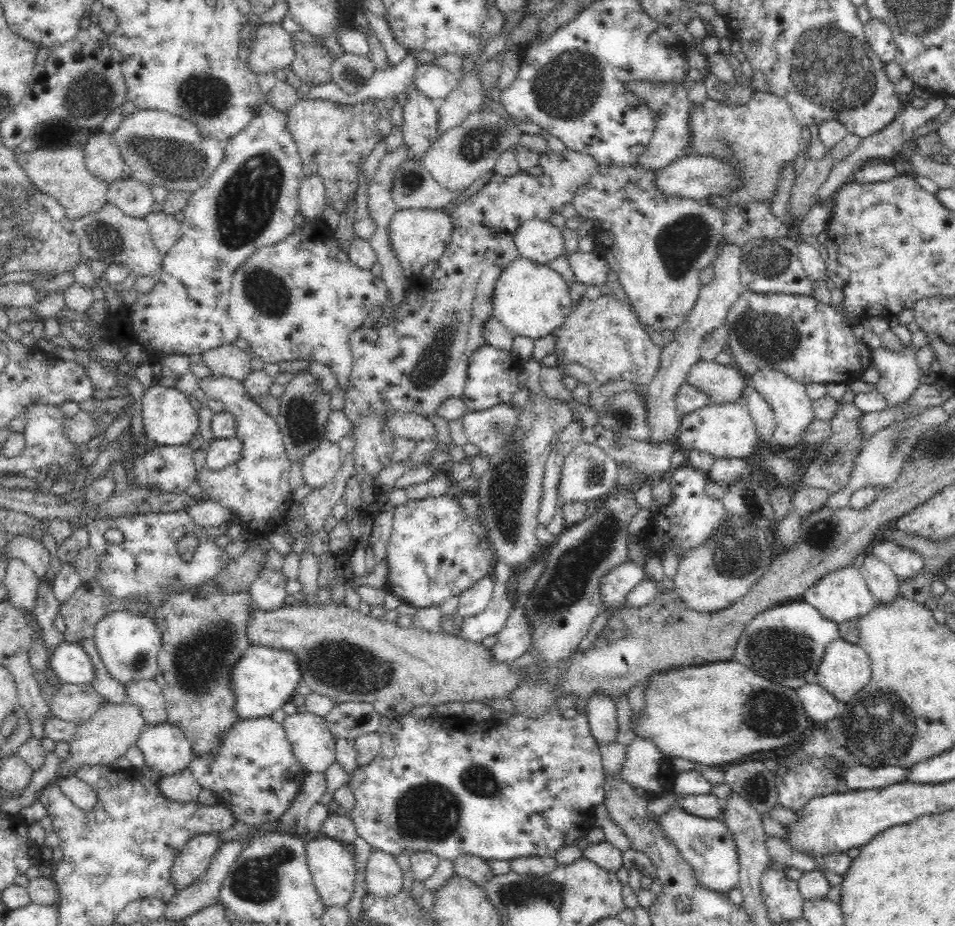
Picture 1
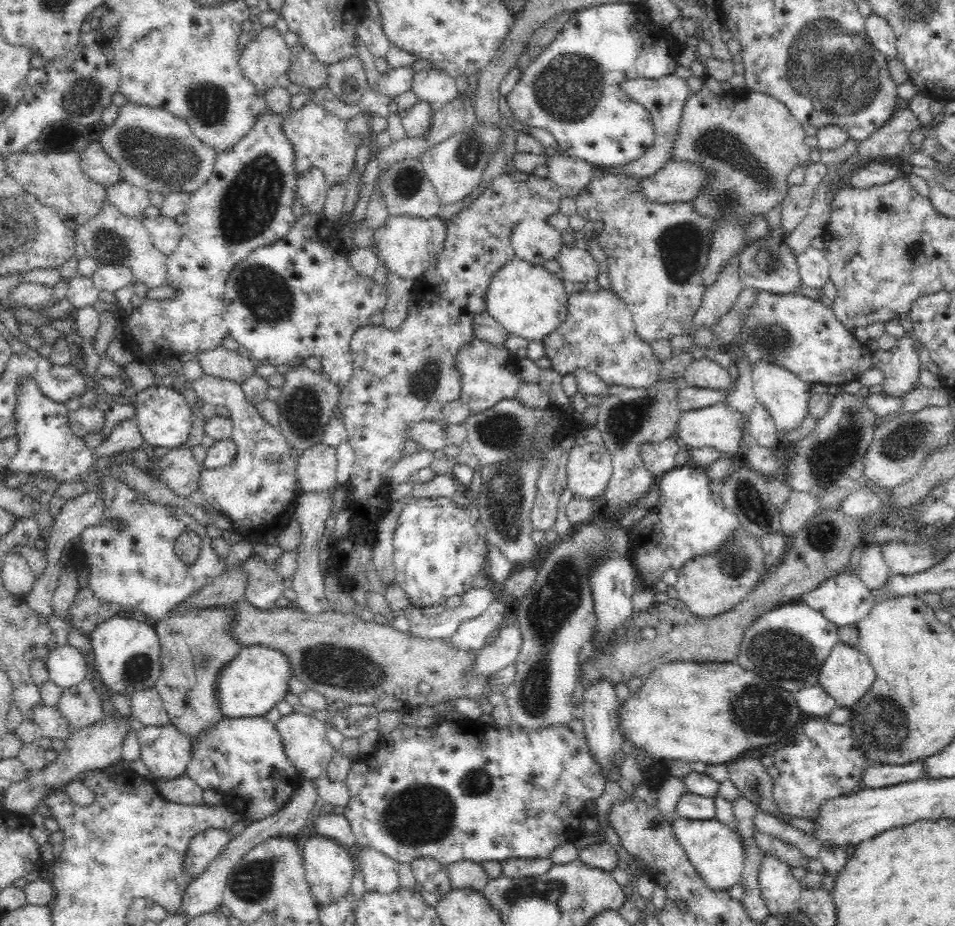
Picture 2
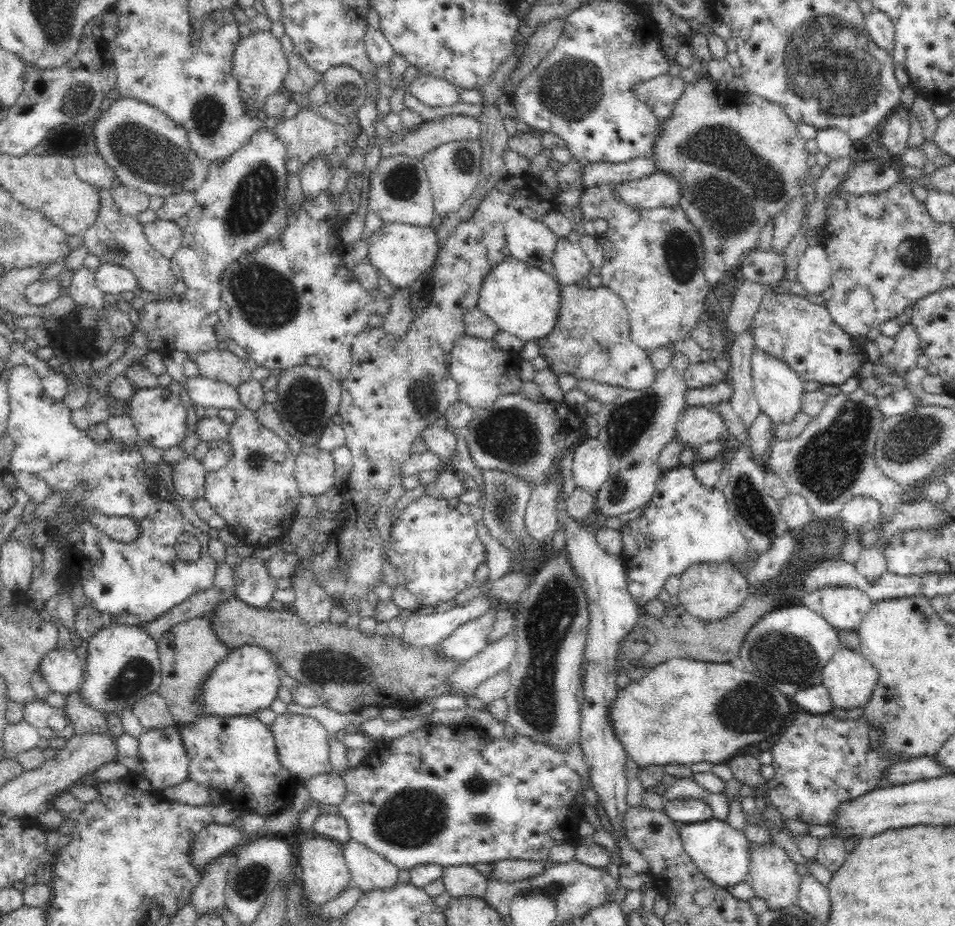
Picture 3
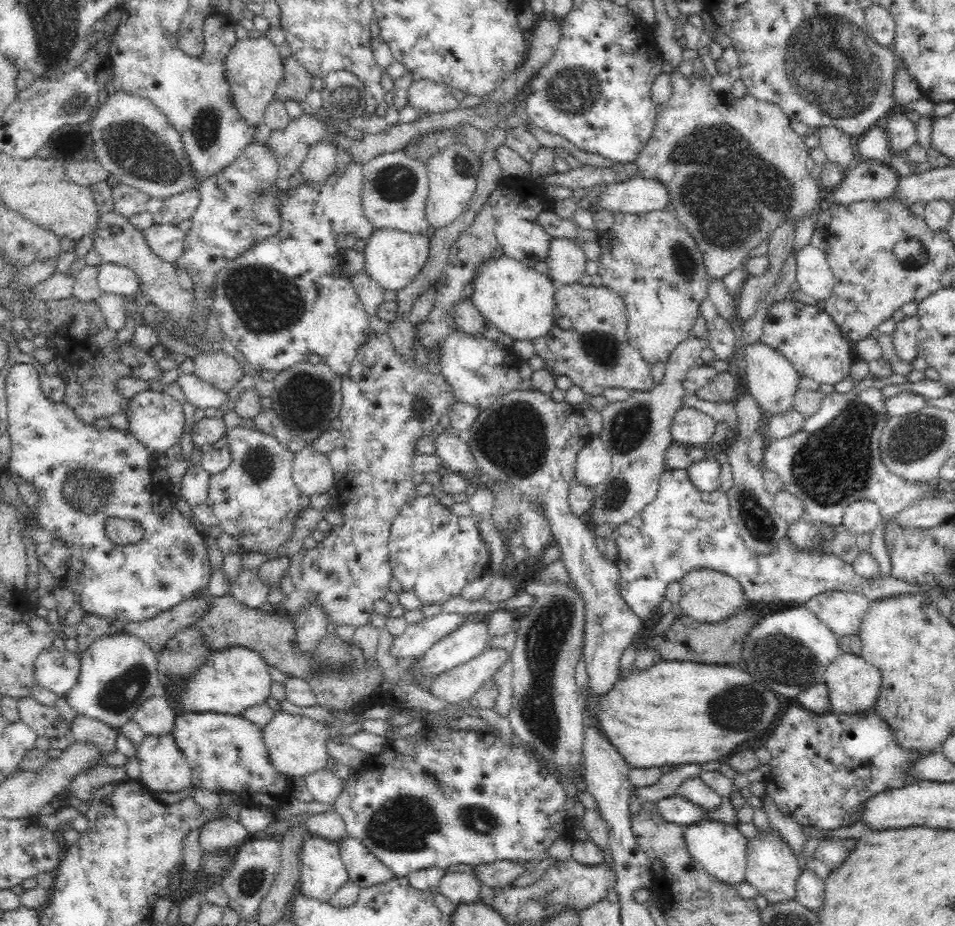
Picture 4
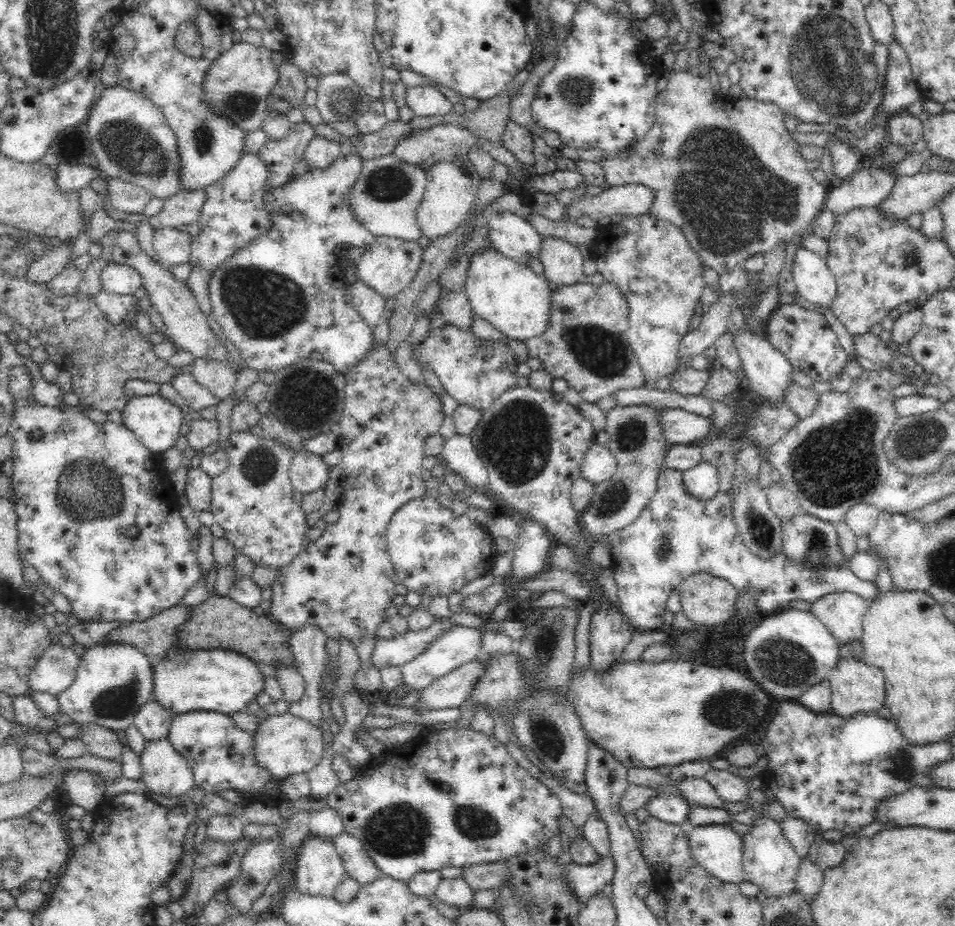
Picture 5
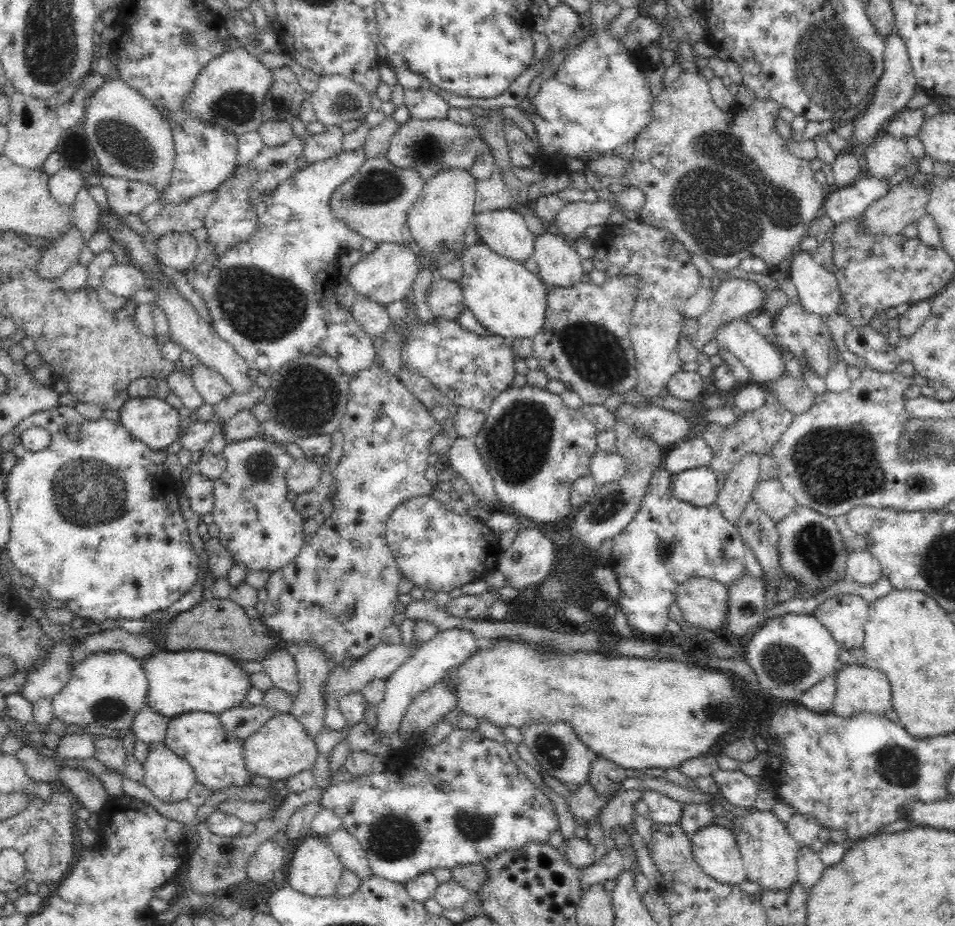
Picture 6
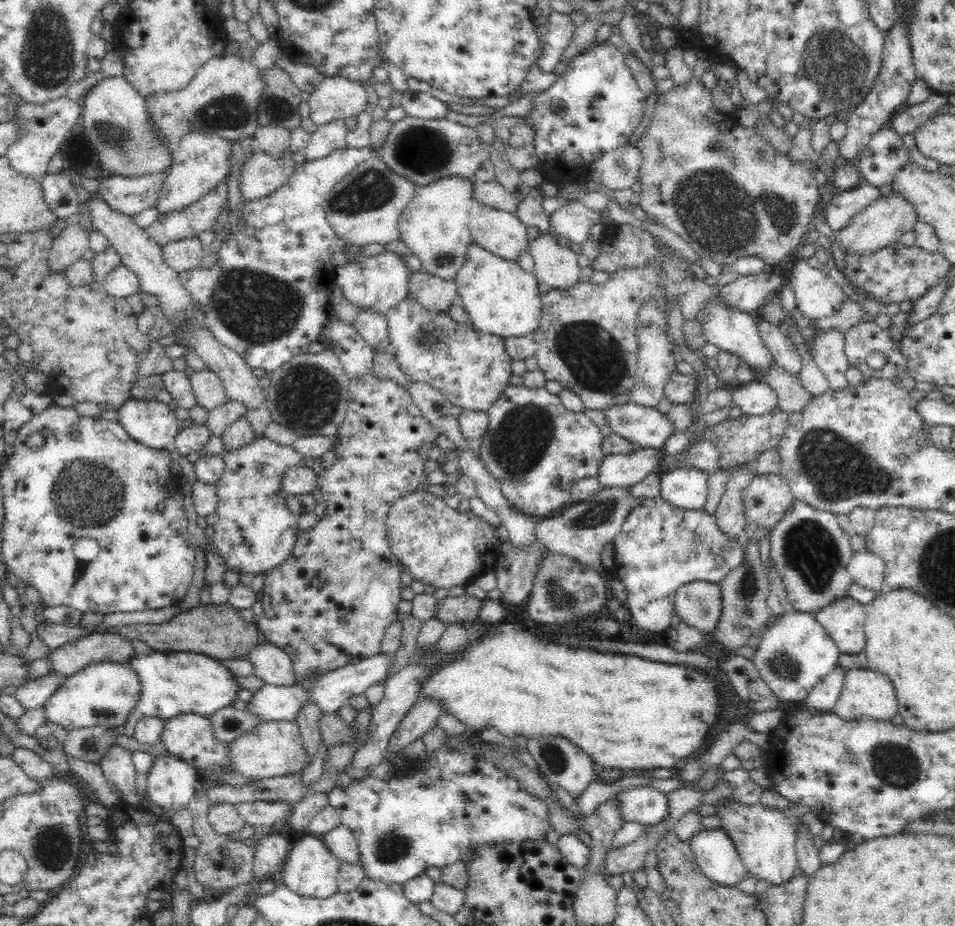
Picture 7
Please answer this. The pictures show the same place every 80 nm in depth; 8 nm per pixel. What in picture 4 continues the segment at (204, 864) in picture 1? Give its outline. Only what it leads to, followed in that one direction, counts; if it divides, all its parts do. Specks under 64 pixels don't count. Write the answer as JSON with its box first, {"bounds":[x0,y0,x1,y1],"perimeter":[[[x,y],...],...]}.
{"bounds":[200,816,250,852],"perimeter":[[[227,816],[209,821],[201,830],[200,847],[206,852],[234,849],[250,839],[246,828]]]}

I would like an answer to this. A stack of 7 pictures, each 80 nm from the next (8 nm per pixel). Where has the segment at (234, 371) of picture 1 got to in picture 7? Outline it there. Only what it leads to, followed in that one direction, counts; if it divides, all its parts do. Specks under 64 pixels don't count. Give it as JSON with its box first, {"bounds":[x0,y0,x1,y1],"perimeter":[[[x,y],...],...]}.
{"bounds":[189,369,228,410],"perimeter":[[[209,369],[196,371],[189,380],[196,405],[212,410],[228,401],[226,389],[213,371]]]}

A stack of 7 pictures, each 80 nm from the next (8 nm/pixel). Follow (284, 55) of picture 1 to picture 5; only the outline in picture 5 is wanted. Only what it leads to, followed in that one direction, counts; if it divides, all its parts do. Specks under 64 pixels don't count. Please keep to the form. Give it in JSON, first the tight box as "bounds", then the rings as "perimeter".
{"bounds":[202,41,278,132],"perimeter":[[[244,41],[234,43],[230,50],[222,52],[206,70],[202,82],[203,102],[214,111],[230,119],[238,129],[246,132],[262,126],[266,114],[268,96],[278,82],[277,65],[272,63],[273,52],[263,46],[255,48]]]}

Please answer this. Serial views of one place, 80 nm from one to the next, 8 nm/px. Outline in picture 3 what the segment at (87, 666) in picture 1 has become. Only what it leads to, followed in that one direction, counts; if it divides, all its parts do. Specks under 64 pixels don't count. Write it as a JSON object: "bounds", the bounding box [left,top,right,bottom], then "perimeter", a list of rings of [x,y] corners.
{"bounds":[37,646,84,695],"perimeter":[[[60,646],[40,658],[37,670],[52,691],[67,695],[82,683],[84,658],[79,650],[70,651]]]}

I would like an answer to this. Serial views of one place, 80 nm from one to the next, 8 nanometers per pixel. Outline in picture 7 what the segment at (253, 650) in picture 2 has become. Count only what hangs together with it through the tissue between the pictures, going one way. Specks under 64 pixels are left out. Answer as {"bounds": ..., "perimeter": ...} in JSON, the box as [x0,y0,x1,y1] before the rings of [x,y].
{"bounds":[125,651,238,736],"perimeter":[[[149,651],[128,659],[130,669],[138,675],[138,700],[125,722],[125,734],[133,736],[137,722],[144,717],[167,721],[179,714],[199,714],[209,717],[216,710],[231,706],[237,699],[238,685],[233,675],[224,669],[217,658],[193,652]]]}

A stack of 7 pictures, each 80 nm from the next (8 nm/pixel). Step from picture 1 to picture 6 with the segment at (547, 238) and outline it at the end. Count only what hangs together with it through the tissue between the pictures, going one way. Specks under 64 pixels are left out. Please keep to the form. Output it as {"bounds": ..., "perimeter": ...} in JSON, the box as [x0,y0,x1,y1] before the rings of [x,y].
{"bounds":[471,209,534,261],"perimeter":[[[494,209],[476,213],[471,219],[477,236],[490,250],[520,261],[532,257],[534,234],[526,227],[522,214],[511,209]]]}

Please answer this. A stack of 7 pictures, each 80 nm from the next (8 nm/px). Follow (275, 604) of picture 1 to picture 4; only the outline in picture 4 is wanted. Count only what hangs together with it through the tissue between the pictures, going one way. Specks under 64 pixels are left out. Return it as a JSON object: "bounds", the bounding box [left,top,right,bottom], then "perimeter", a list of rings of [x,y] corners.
{"bounds":[229,569,268,609],"perimeter":[[[242,569],[234,584],[229,586],[229,590],[234,599],[254,609],[261,607],[268,596],[268,585],[260,580],[256,569]]]}

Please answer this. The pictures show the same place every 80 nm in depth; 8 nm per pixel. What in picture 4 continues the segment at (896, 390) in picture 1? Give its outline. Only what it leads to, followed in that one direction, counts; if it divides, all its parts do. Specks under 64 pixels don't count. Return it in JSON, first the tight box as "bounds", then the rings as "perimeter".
{"bounds":[891,314,920,367],"perimeter":[[[918,314],[905,316],[896,324],[896,330],[891,335],[896,353],[906,367],[909,367],[910,363],[917,358],[916,344],[920,328]]]}

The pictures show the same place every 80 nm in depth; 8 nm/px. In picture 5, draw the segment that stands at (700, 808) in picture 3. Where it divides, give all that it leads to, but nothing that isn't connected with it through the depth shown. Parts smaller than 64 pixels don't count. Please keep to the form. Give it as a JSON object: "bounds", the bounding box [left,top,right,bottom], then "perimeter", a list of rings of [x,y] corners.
{"bounds":[643,795,690,825],"perimeter":[[[657,795],[643,807],[652,818],[668,824],[681,825],[689,816],[690,805],[683,798],[672,795]]]}

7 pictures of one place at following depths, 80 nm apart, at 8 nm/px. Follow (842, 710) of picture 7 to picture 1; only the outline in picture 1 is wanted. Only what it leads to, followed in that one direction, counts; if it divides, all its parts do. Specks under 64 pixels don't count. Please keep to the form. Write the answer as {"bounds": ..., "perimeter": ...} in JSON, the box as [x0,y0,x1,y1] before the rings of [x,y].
{"bounds":[817,638,871,706],"perimeter":[[[842,638],[830,643],[817,670],[817,683],[844,706],[852,702],[871,679],[868,654]]]}

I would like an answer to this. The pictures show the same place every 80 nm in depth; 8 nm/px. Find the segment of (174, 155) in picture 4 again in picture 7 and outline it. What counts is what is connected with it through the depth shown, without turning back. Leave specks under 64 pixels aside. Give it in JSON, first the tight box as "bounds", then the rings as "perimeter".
{"bounds":[80,76,172,177],"perimeter":[[[108,76],[100,80],[80,102],[80,122],[89,142],[98,150],[104,170],[108,170],[112,175],[137,177],[142,174],[156,174],[171,166],[172,153],[152,127],[152,121],[148,119],[145,98],[124,76]]]}

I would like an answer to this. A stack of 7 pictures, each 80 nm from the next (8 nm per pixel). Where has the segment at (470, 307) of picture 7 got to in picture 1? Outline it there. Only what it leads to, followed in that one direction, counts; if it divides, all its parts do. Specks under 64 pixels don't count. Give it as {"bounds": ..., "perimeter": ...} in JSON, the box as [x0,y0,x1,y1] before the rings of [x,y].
{"bounds":[493,256,572,340],"perimeter":[[[520,256],[498,274],[494,284],[493,318],[514,336],[538,340],[552,334],[565,322],[572,306],[569,284],[558,272]]]}

